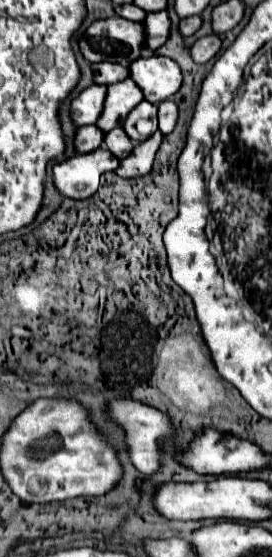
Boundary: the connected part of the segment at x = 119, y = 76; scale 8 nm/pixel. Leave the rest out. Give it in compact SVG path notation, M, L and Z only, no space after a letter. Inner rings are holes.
M97 63L93 65L93 83L97 85L111 85L117 81L127 79L129 71L123 65L117 63Z

